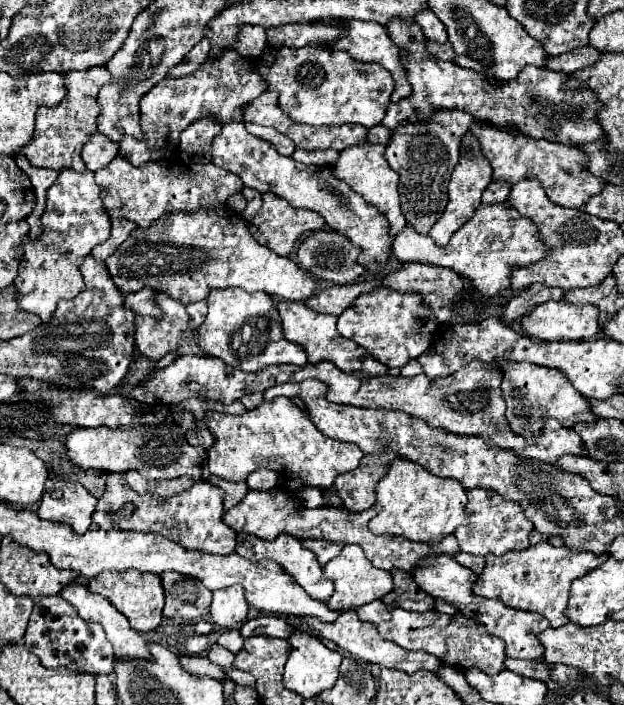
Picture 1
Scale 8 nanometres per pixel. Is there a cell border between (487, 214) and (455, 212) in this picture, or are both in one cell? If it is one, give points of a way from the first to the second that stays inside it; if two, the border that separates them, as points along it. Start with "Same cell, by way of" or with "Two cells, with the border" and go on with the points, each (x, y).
Two cells, with the border (427, 236), (430, 236), (438, 247), (445, 247), (450, 242), (452, 235), (469, 218), (474, 216), (476, 209), (481, 204)

